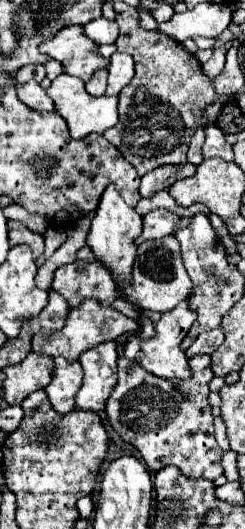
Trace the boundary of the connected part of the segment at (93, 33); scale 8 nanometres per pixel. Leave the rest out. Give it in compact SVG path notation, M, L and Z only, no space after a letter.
M106 18L92 20L84 28L86 28L88 38L94 40L96 44L114 44L116 38L118 38L118 24L116 22L110 22Z

